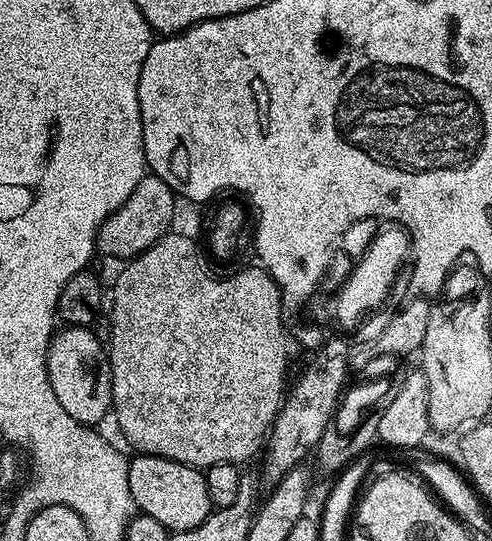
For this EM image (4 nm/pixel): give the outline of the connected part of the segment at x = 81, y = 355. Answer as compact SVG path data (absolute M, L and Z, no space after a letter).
M65 326L54 331L46 350L45 365L55 398L59 398L63 410L80 424L100 425L100 420L110 415L113 407L111 374L106 345L89 326Z

